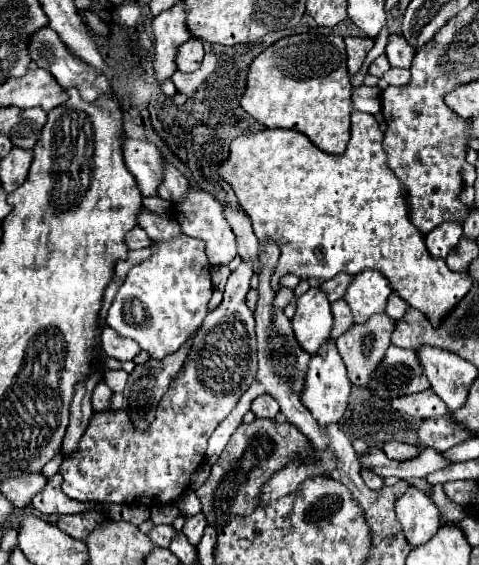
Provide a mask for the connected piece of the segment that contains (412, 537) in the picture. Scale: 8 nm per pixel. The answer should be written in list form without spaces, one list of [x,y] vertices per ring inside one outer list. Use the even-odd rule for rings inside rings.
[[[410,487],[396,501],[396,517],[402,525],[406,541],[412,547],[418,547],[438,531],[440,527],[440,511],[420,489]]]

